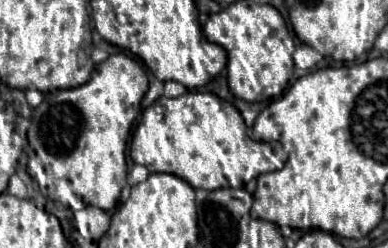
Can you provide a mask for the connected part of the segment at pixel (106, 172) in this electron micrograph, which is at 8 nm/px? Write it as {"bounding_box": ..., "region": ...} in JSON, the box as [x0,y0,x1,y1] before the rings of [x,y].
{"bounding_box":[27,52,148,210],"region":[[[120,52],[120,54],[112,54],[108,60],[100,62],[94,68],[92,78],[86,84],[82,84],[78,88],[70,88],[70,90],[56,90],[56,92],[50,92],[50,94],[44,96],[44,102],[38,108],[34,108],[32,124],[30,124],[30,130],[28,130],[28,142],[30,142],[34,151],[28,150],[27,171],[37,181],[40,191],[47,199],[58,201],[72,210],[81,210],[87,206],[98,206],[102,210],[112,210],[116,206],[120,192],[126,186],[126,174],[128,174],[126,172],[126,140],[128,140],[128,134],[130,134],[130,128],[132,128],[136,116],[140,114],[140,102],[142,102],[146,90],[148,90],[148,76],[146,76],[146,70],[142,68],[142,64],[134,58],[130,58],[128,54]]]}

